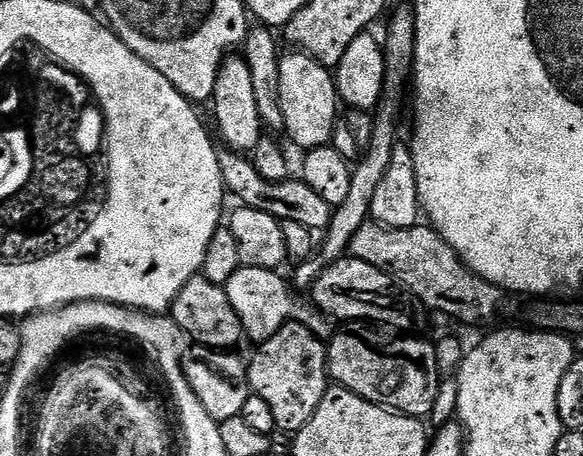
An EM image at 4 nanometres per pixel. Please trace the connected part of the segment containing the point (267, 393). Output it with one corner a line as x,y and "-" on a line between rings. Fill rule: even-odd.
285,323
267,341
257,347
252,360
247,361
248,387
255,395
261,396
273,411
276,428
287,434
300,431
318,410
324,392
330,387
326,367
326,344
309,329
298,323

